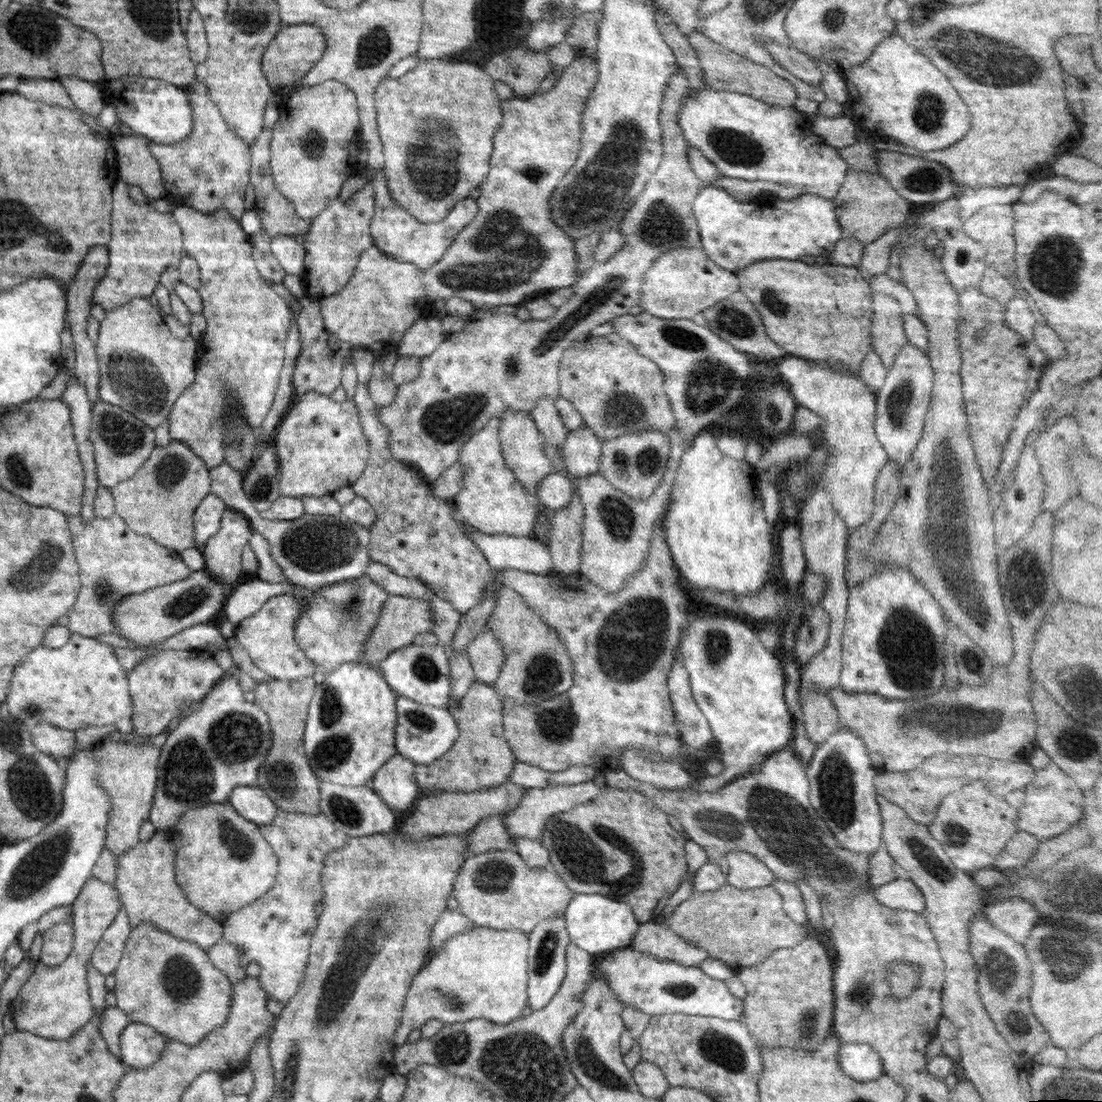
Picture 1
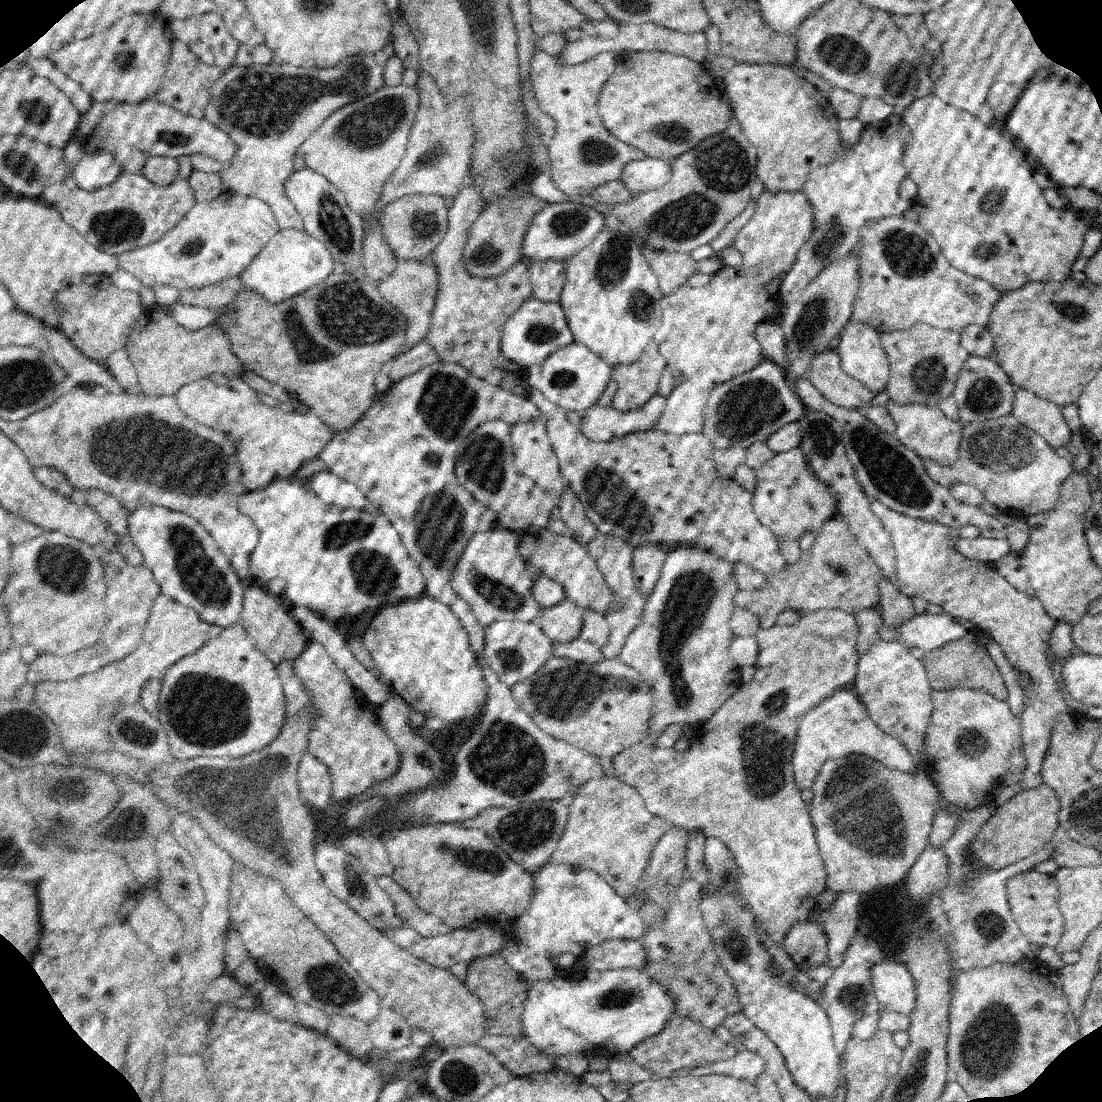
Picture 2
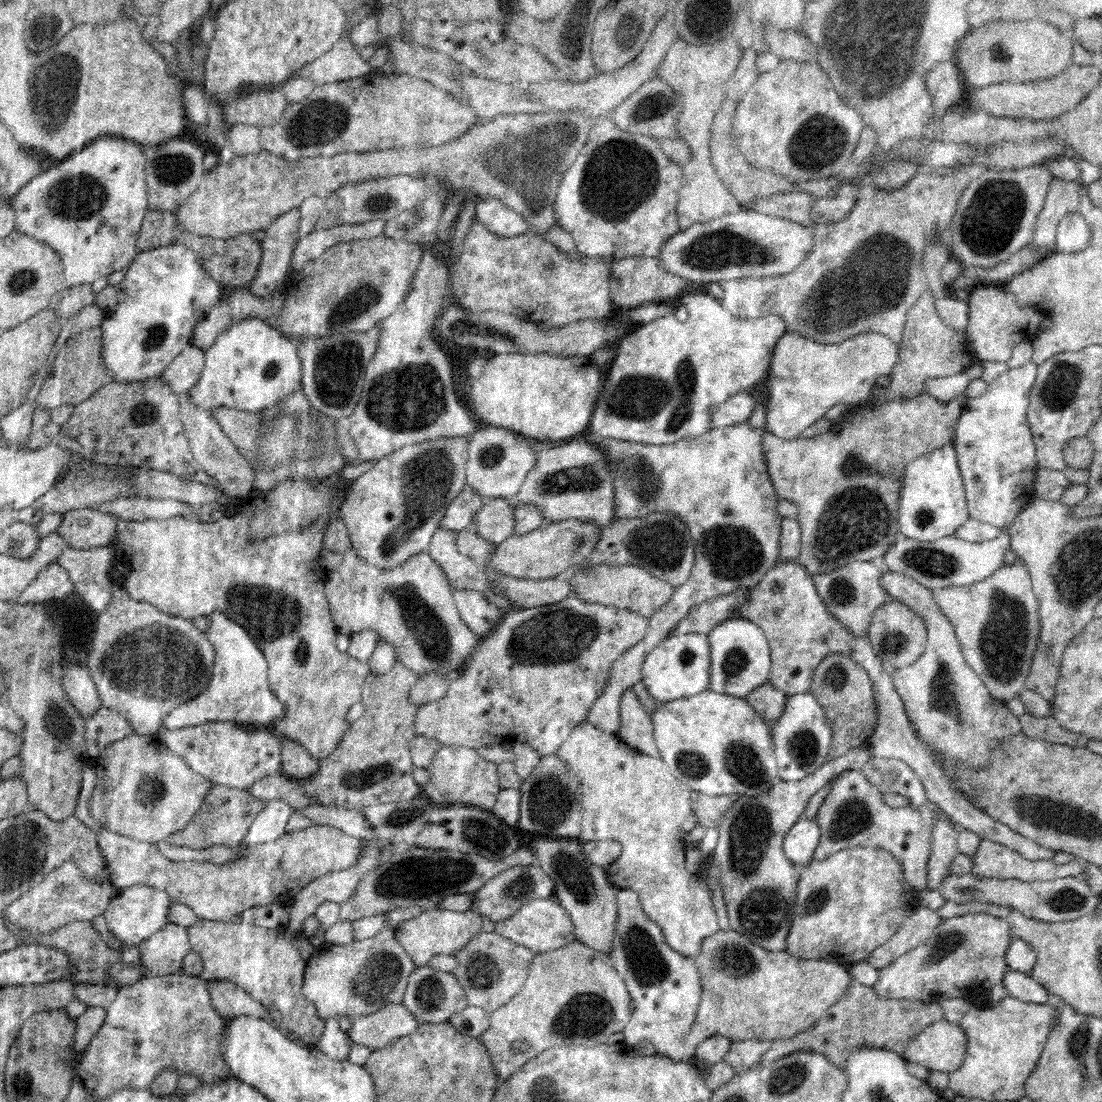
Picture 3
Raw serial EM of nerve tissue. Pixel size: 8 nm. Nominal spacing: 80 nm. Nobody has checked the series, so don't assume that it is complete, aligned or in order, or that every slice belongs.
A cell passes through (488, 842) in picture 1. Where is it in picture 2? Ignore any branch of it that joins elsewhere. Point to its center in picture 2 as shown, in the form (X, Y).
(468, 312)

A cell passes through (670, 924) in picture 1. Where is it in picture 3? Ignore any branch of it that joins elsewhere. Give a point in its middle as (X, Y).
(929, 348)

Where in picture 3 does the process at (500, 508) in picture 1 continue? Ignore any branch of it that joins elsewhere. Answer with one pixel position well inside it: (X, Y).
(462, 572)

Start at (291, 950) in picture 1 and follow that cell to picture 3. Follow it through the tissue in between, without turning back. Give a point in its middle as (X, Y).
(854, 814)

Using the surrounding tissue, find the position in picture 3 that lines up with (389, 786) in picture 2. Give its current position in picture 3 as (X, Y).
(452, 283)

